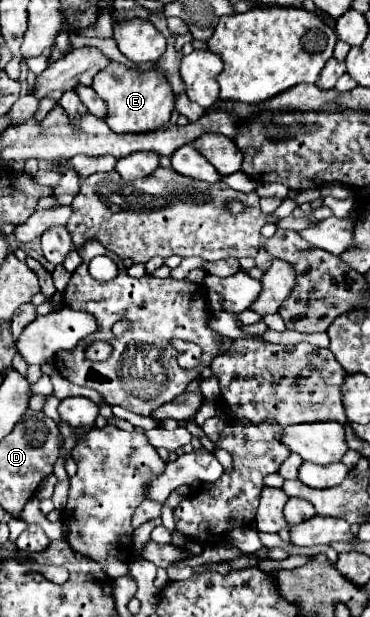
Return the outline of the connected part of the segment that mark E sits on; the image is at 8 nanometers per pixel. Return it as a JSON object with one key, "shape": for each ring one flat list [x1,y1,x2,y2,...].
{"shape":[[111,63,95,75,91,87,105,101,107,113,103,119,115,133,149,133,169,123,175,97,171,85,165,81,159,69,137,71,119,63]]}

